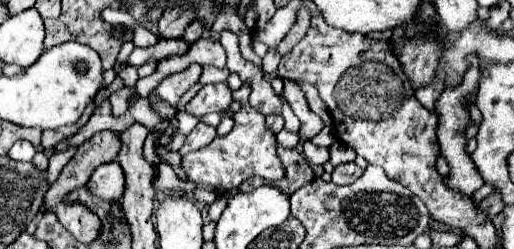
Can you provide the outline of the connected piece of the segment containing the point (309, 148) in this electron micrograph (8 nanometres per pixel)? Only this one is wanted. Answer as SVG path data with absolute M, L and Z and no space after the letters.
M304 141L302 155L310 165L322 165L324 161L328 161L328 149L326 147L316 147L312 141Z

